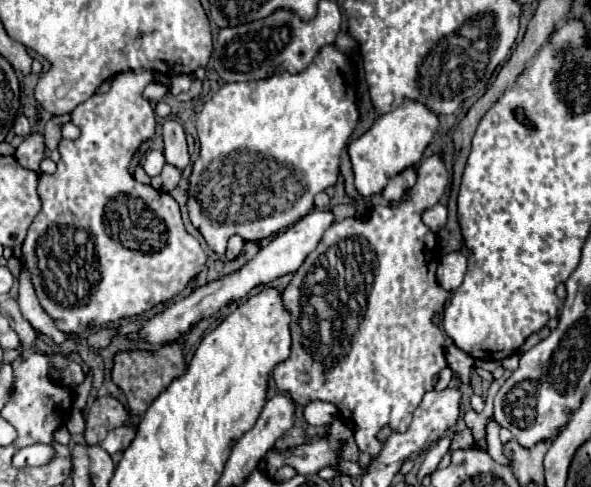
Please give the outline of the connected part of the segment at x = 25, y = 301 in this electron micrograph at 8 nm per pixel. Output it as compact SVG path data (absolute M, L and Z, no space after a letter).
M22 268L22 276L20 276L20 296L18 296L18 304L20 310L24 314L24 318L42 334L46 334L54 344L62 344L66 340L66 334L60 332L54 324L54 320L40 308L40 302L36 300L34 288L30 284L30 276L26 272L26 268Z

